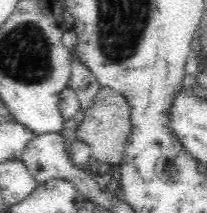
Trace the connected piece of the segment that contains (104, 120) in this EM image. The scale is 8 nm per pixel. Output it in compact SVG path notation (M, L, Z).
M103 87L98 91L92 106L84 113L84 120L75 134L77 140L87 144L91 149L92 162L109 163L112 166L120 163L132 130L131 114L131 106L123 94Z

